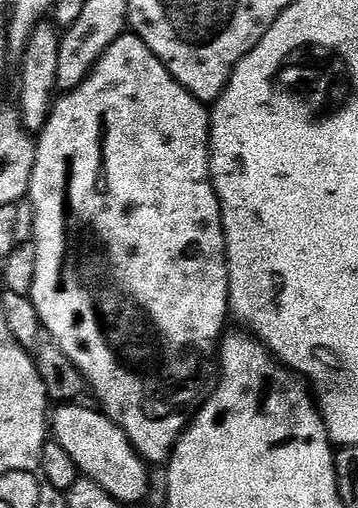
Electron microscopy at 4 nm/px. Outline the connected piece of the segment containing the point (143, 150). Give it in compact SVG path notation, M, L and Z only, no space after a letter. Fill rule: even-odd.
M127 31L115 39L115 43L111 43L109 50L93 68L93 74L78 89L56 98L46 125L36 138L37 158L27 194L27 200L35 211L35 235L31 242L35 247L35 283L31 285L28 298L39 315L41 328L47 337L49 333L48 340L73 364L88 392L90 389L97 396L96 404L100 412L123 430L138 456L153 467L160 461L161 464L168 462L169 454L191 420L191 410L202 400L201 388L205 385L209 364L212 361L214 364L219 342L226 332L225 317L227 321L231 313L221 201L209 175L210 128L211 113L206 102L188 93L169 74L167 67L159 63L147 43L143 43L136 33Z

